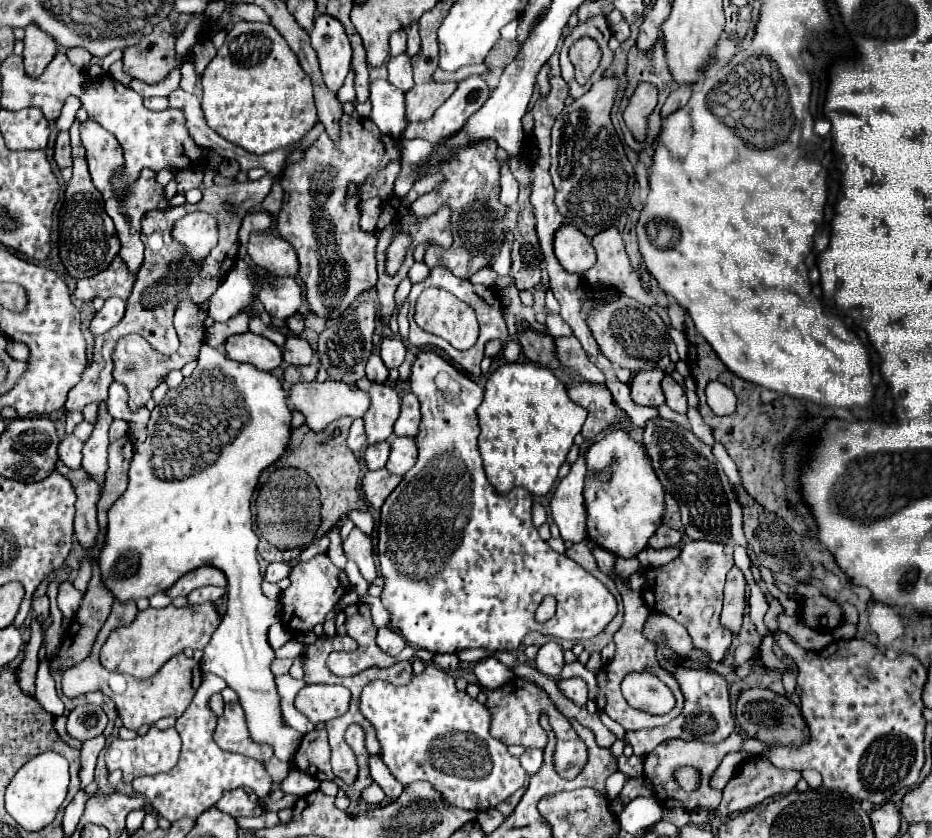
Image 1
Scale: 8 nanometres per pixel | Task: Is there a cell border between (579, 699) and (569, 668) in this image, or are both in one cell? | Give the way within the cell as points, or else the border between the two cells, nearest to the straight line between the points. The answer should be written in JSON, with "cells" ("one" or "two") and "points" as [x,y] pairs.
{"cells":"two","points":[[558,679],[583,679],[587,683],[589,689],[589,697]]}

